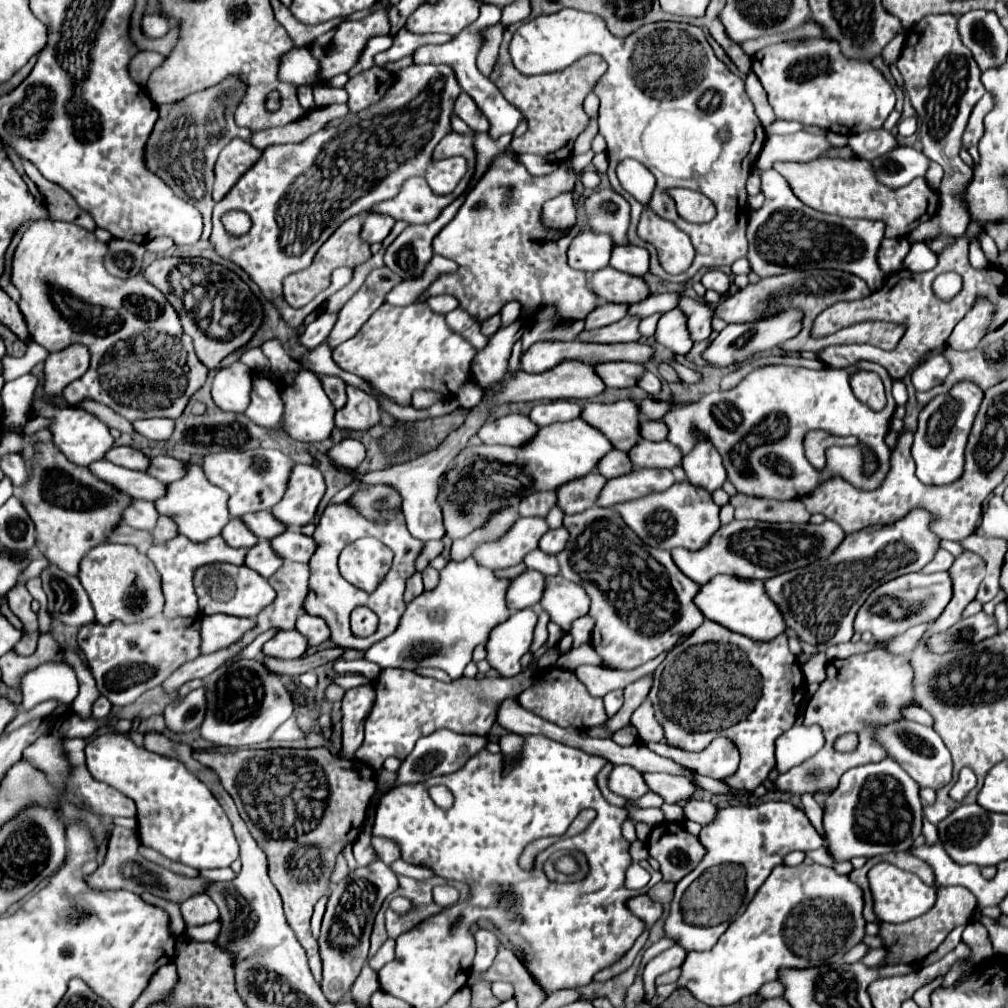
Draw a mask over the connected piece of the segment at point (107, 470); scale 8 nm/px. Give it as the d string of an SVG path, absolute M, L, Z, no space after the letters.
M106 459L90 463L88 469L92 473L96 473L96 477L100 481L112 481L112 487L116 487L116 489L122 487L122 491L126 491L126 495L132 495L134 499L154 501L166 489L166 485L162 485L160 481L154 481L150 475L146 475L142 471L124 469L124 467L114 465Z

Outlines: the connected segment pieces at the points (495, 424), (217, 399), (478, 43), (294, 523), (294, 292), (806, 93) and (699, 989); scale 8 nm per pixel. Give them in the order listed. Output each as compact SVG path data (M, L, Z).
M512 413L486 423L478 431L478 437L488 445L522 445L522 441L528 441L536 431L538 427L526 415Z
M240 361L216 369L212 379L212 401L218 409L230 413L244 413L250 405L252 375Z
M484 3L482 9L480 9L480 17L474 21L474 25L468 25L468 27L466 27L462 33L458 33L452 41L448 41L448 43L444 43L444 45L422 45L422 47L414 53L414 63L436 63L436 65L438 65L438 63L446 63L446 65L450 65L450 67L454 69L460 87L476 101L476 105L482 109L482 113L484 113L486 119L490 121L488 135L490 135L492 139L498 139L502 133L512 133L512 131L518 127L518 123L524 119L522 113L502 97L502 93L498 91L498 87L496 87L488 77L482 75L482 73L478 71L478 67L476 67L476 57L478 57L480 47L482 47L482 43L484 43L484 35L482 35L482 33L484 33L484 29L498 25L498 23L500 23L500 17L502 17L502 9L500 9L500 7Z
M294 465L286 481L286 493L270 513L288 529L300 529L314 519L324 491L324 477L318 469L312 465Z
M360 215L348 219L346 223L342 223L334 233L332 237L322 245L322 249L318 249L312 265L304 271L298 271L294 275L288 277L288 303L294 303L294 305L306 305L310 303L320 291L324 291L330 283L330 273L336 269L336 267L356 267L364 261L370 259L370 245L360 241L358 233L360 233L360 225L362 225L362 219Z
M824 37L768 45L754 53L752 71L764 85L776 117L832 133L846 129L846 135L856 135L868 129L882 129L896 101L894 89L874 65L846 57L838 41Z
M818 863L796 867L776 865L764 885L756 891L754 899L748 903L746 911L730 923L718 943L710 951L690 951L680 967L678 981L670 985L660 985L656 989L652 1005L658 1007L678 987L688 989L700 1003L710 1007L732 1005L742 997L754 995L764 983L774 981L780 967L810 967L822 963L834 965L834 961L840 961L842 955L858 945L864 937L866 921L862 919L862 907L864 901L858 885L850 883L848 875L838 875L832 867L824 867Z

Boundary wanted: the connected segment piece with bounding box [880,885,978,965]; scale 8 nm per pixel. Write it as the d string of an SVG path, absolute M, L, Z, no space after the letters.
M960 885L940 887L936 905L930 911L926 911L922 917L900 923L900 925L880 923L880 937L882 937L882 943L886 949L886 965L914 965L914 963L918 963L928 953L932 953L946 939L946 935L952 929L968 924L974 917L976 905L978 905L976 897L966 887L960 887Z

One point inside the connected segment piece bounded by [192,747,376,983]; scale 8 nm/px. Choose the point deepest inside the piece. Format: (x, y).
(301, 805)

